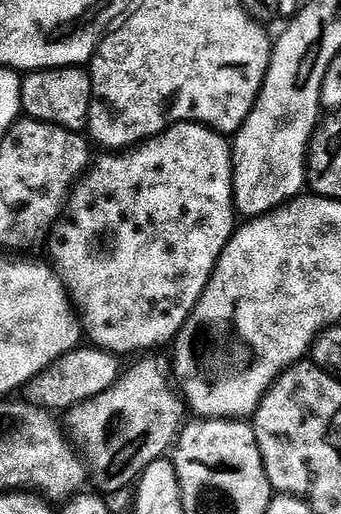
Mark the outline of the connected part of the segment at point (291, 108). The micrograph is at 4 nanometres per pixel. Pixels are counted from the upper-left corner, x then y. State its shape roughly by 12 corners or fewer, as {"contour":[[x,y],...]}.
{"contour":[[273,43],[260,96],[232,144],[241,217],[305,191],[314,133],[292,80],[292,46]]}

